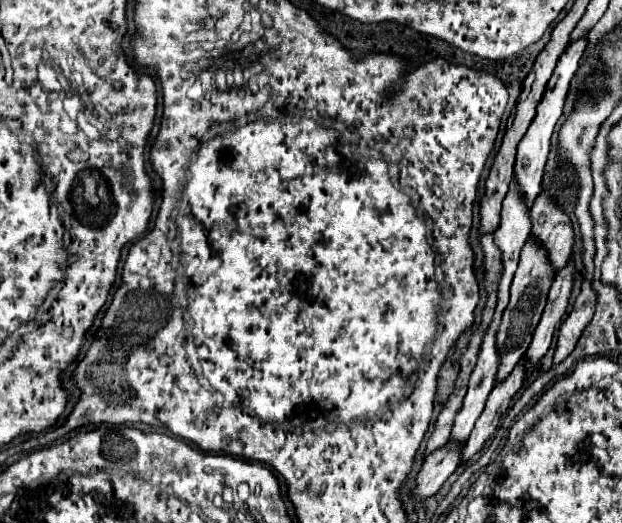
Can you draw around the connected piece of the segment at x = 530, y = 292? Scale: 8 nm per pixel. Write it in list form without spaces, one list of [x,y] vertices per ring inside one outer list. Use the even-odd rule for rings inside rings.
[[[530,236],[522,248],[520,264],[518,264],[518,270],[516,270],[516,276],[514,276],[512,288],[510,288],[510,292],[512,292],[510,304],[504,310],[502,324],[498,330],[498,350],[502,354],[502,370],[498,372],[498,380],[506,378],[512,372],[512,368],[516,366],[516,362],[528,350],[530,338],[540,322],[540,316],[542,316],[542,310],[546,306],[546,298],[548,298],[548,292],[550,292],[554,278],[556,278],[556,268],[550,262],[548,250],[534,236]]]

